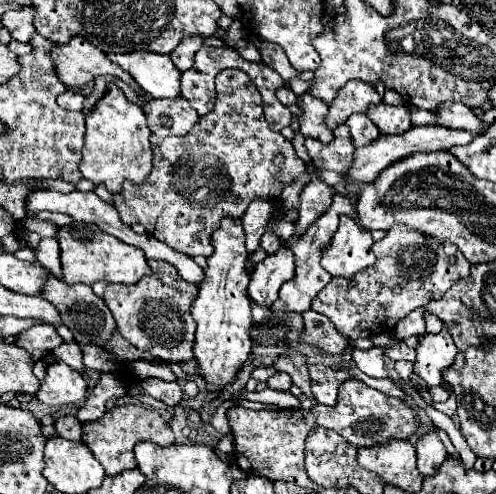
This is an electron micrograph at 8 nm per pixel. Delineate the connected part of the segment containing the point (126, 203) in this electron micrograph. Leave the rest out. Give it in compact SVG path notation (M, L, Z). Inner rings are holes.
M235 69L221 71L215 77L215 85L217 85L215 107L207 115L199 117L193 129L183 137L159 139L157 135L151 135L151 147L155 155L153 171L139 185L125 181L123 189L113 195L113 205L119 211L121 221L125 225L141 223L147 229L147 233L153 235L157 241L191 257L211 255L213 247L209 239L223 217L231 215L239 219L249 207L249 203L259 197L269 199L273 205L277 205L281 189L293 183L293 179L305 171L305 163L295 155L291 141L285 139L281 133L273 133L269 129L263 115L261 95L243 71Z

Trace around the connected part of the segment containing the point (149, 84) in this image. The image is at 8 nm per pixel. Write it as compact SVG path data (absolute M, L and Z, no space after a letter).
M133 51L123 55L109 55L109 59L121 65L147 93L155 99L179 95L181 71L171 63L169 55L151 51Z

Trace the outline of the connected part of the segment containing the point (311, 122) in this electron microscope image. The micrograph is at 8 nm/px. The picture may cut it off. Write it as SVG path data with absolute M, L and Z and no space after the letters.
M309 91L299 95L297 101L303 111L299 115L299 125L301 125L299 131L305 137L313 137L313 139L319 139L321 143L329 143L333 139L333 131L327 129L325 125L325 115L329 111L329 105L323 99L313 97Z

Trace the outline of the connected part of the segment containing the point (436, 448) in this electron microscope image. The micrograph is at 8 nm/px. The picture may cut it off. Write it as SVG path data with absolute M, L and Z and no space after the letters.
M427 431L417 441L415 449L417 449L417 467L425 477L433 475L435 467L439 467L439 463L443 463L443 459L447 457L445 445L441 443L441 439L437 437L435 431Z

